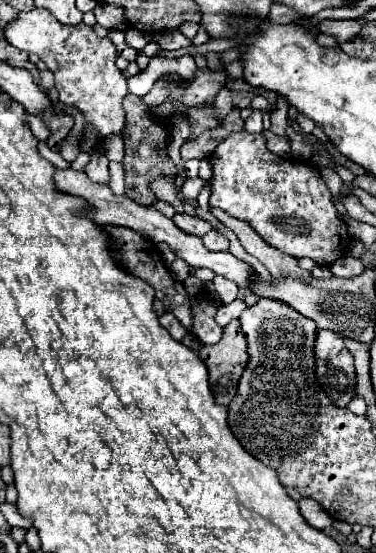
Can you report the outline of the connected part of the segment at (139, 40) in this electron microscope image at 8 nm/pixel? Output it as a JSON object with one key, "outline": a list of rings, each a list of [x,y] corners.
{"outline":[[[129,29],[127,31],[127,45],[141,51],[145,45],[149,43],[149,35],[143,33],[143,31],[137,31],[137,29]]]}

